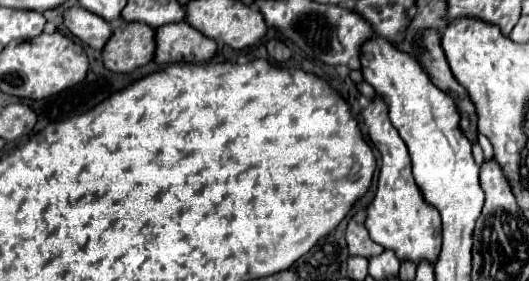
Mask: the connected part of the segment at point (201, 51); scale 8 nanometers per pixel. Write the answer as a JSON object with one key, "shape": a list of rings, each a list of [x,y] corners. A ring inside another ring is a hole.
{"shape":[[[186,21],[168,23],[156,29],[156,53],[158,65],[168,63],[202,63],[216,53],[216,41],[206,39],[200,31],[194,31]]]}

